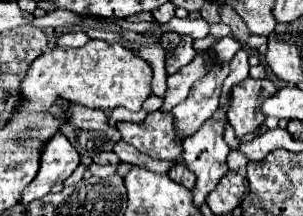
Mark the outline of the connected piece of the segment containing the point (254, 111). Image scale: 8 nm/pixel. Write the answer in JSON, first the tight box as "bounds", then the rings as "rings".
{"bounds":[226,77,276,139],"rings":[[[248,77],[242,83],[232,87],[230,107],[226,111],[226,117],[234,127],[234,133],[238,139],[244,137],[246,133],[252,133],[264,121],[264,115],[260,113],[260,105],[272,93],[276,93],[276,85],[268,79]]]}

